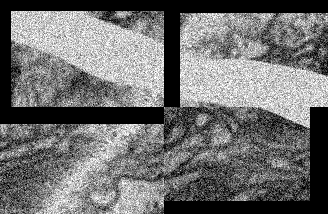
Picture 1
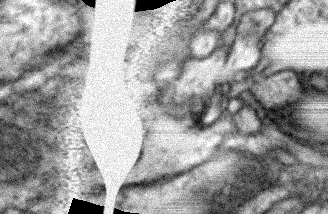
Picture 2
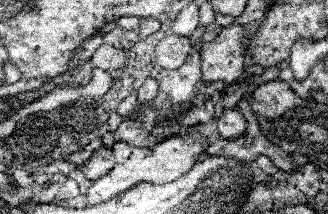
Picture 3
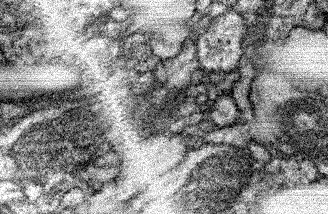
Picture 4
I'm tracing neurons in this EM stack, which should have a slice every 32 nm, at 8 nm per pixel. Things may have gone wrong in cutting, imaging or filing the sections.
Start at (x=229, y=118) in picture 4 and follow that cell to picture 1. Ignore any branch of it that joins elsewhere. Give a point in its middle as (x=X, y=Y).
(x=220, y=138)

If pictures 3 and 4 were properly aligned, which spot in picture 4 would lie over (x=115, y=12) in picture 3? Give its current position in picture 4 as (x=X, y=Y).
(x=110, y=3)

